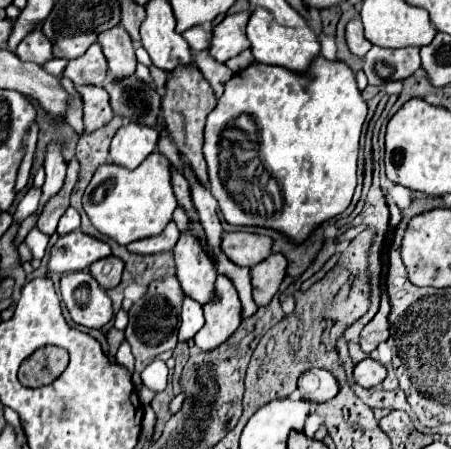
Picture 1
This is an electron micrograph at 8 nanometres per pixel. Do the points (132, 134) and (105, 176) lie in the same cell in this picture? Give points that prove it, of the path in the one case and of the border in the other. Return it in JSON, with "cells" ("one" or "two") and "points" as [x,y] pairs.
{"cells":"two","points":[[108,163],[117,164],[117,166],[122,166],[127,170],[135,170],[139,164],[142,164],[151,155],[151,152],[157,149]]}

